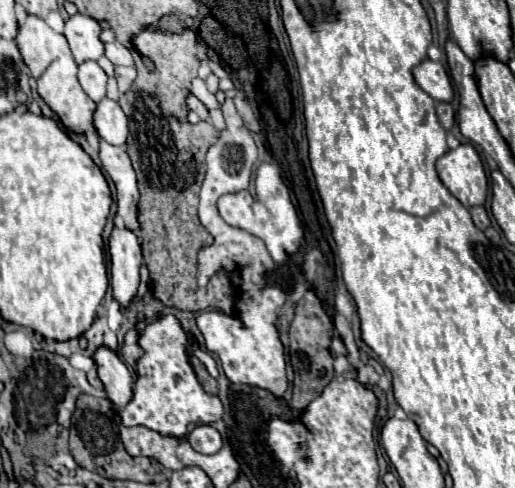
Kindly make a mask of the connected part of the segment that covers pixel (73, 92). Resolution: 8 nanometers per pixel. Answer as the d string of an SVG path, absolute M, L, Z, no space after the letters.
M28 16L26 24L18 28L18 36L16 36L20 54L26 62L26 66L30 68L32 76L36 78L36 90L42 96L42 100L50 106L52 112L58 114L62 126L74 134L98 134L92 122L92 114L96 112L96 102L92 102L76 76L76 62L72 58L72 52L68 48L68 42L62 34L56 34L42 18L38 16Z

